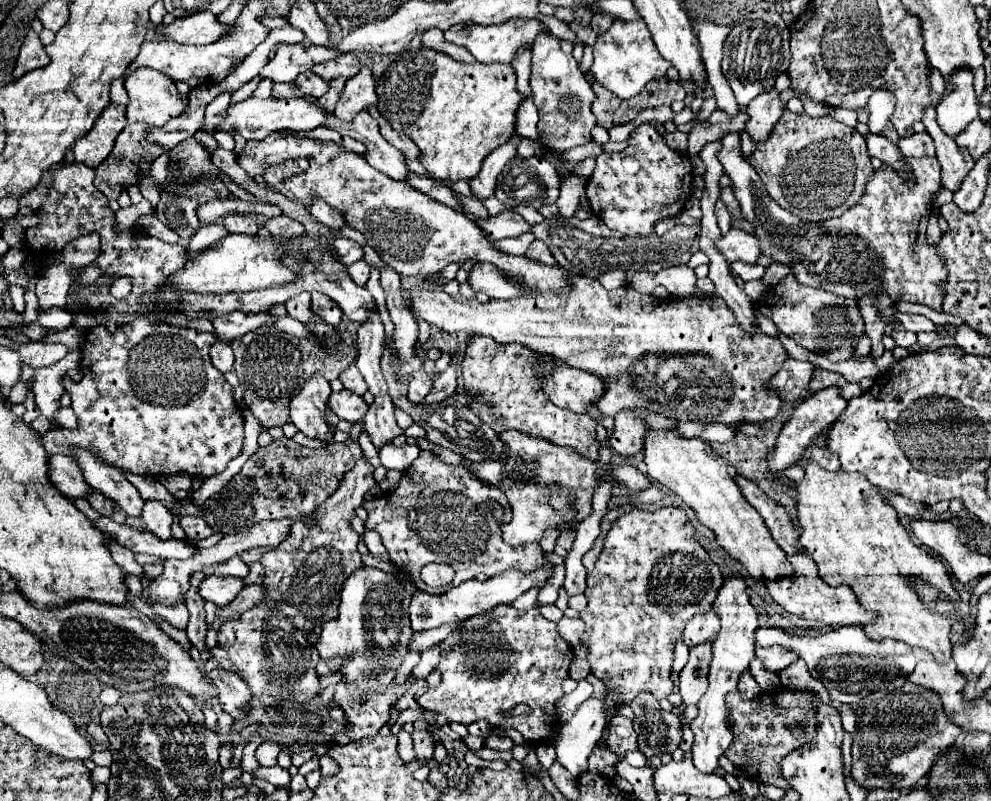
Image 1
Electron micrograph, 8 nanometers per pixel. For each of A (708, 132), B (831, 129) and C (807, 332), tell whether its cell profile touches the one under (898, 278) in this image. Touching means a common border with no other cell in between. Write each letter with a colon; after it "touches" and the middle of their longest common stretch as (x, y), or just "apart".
A: touches (730, 132)
B: touches (796, 214)
C: touches (822, 289)

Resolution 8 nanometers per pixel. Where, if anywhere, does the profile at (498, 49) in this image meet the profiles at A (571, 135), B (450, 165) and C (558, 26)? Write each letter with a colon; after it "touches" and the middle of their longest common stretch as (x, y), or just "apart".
A: touches (536, 36)
B: touches (493, 62)
C: touches (543, 23)

